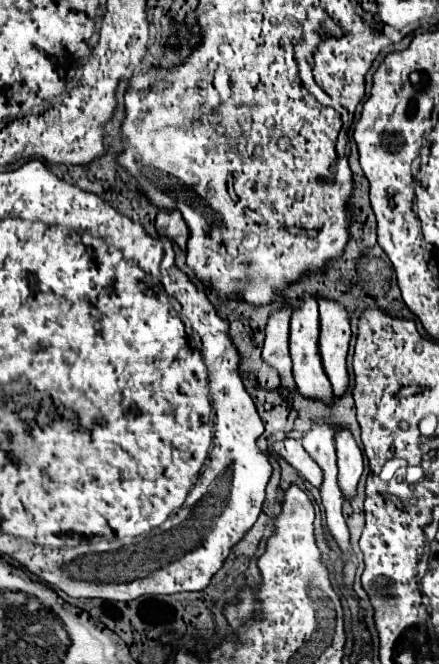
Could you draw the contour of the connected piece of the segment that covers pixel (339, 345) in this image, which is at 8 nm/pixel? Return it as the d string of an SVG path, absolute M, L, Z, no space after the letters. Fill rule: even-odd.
M318 300L320 304L320 340L318 350L324 372L332 382L336 398L342 398L350 388L350 376L346 370L346 352L350 340L350 322L342 304L330 300Z

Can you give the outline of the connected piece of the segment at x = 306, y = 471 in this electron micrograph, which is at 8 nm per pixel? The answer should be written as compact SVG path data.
M280 438L280 440L270 440L272 450L282 456L290 466L294 466L312 486L320 486L320 466L310 458L310 454L300 446L300 440L294 438Z

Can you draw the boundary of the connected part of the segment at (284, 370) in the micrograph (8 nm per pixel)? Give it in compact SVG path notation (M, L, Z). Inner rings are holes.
M286 306L278 312L274 312L268 318L266 326L266 340L264 340L264 350L262 358L266 364L278 370L282 386L288 388L290 392L298 392L298 386L292 378L292 360L288 354L288 322L290 322L292 308Z

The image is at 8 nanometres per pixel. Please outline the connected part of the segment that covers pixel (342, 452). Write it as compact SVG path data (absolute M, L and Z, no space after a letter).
M342 428L334 440L338 456L338 486L344 498L350 500L356 494L356 486L364 470L364 456L346 428Z

